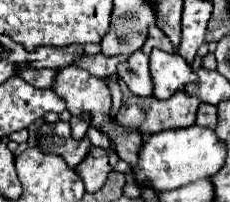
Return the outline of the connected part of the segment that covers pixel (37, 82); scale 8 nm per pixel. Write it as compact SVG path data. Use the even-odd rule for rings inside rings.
M21 67L19 69L19 77L25 79L33 87L51 89L51 85L55 83L55 69L29 69L29 67Z

